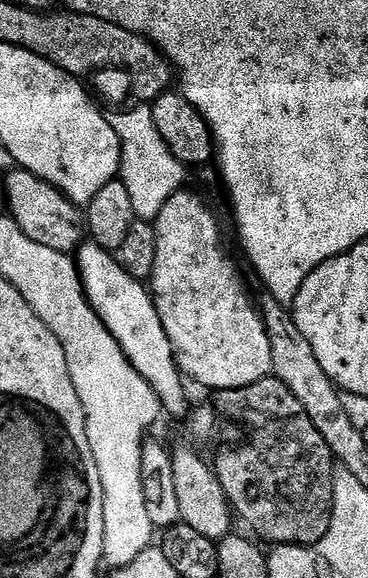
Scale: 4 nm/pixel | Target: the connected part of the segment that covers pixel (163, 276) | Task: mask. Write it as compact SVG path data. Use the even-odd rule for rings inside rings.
M181 191L170 199L170 203L166 203L166 207L162 207L154 224L158 235L158 256L154 259L150 292L158 319L162 319L162 327L166 327L166 335L172 344L181 374L189 382L197 381L205 385L208 391L246 387L269 376L272 360L264 319L254 304L254 297L248 294L244 286L244 277L239 267L232 262L224 246L224 233L211 207L198 194Z

